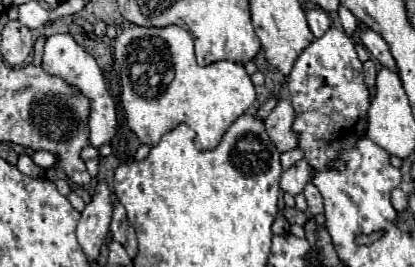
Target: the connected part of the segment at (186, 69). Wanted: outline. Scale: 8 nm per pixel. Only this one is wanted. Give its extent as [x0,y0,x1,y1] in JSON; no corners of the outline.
[114,25,256,151]

